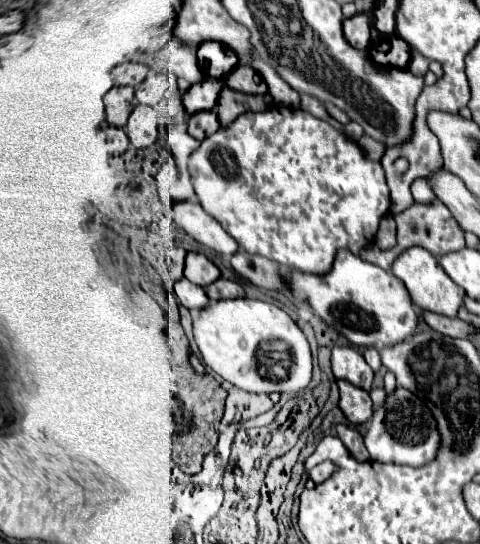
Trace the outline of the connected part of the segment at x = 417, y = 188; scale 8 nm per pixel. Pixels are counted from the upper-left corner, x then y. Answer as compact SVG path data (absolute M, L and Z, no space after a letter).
M424 178L414 180L412 184L412 196L416 202L432 202L436 198L436 194L432 194L432 188L428 186L428 182Z

